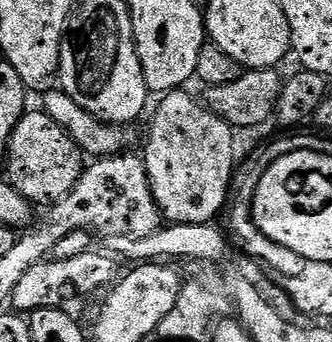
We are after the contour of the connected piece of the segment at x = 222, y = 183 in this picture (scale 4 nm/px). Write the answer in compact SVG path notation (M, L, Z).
M180 88L168 92L158 99L159 107L156 108L155 115L151 118L151 127L147 130L147 147L145 147L144 150L141 150L141 157L145 164L145 168L147 169L147 179L151 185L151 195L155 198L155 202L159 206L159 211L163 213L164 219L171 224L188 222L189 224L198 226L215 220L215 217L217 217L219 213L221 213L221 215L224 213L225 207L228 205L229 191L233 186L233 175L231 176L231 169L236 169L237 166L237 163L233 158L233 136L235 130L225 121L224 118L219 118L212 110L208 110L206 105L204 105L200 99L198 102L197 99L190 98L190 96L186 94L187 92L186 89Z

